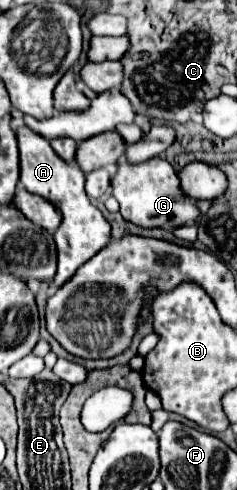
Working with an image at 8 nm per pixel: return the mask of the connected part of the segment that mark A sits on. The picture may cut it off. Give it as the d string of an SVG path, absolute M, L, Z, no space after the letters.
M21 125L17 127L17 143L19 143L19 159L21 159L21 185L37 193L45 199L49 199L63 215L61 225L55 231L55 243L57 243L57 255L59 255L59 267L57 275L51 283L51 289L59 289L61 283L67 283L77 269L91 259L97 251L101 251L111 241L111 227L101 215L97 207L93 207L85 193L85 175L75 163L63 161L49 145L49 141L37 133L33 133L29 127Z

